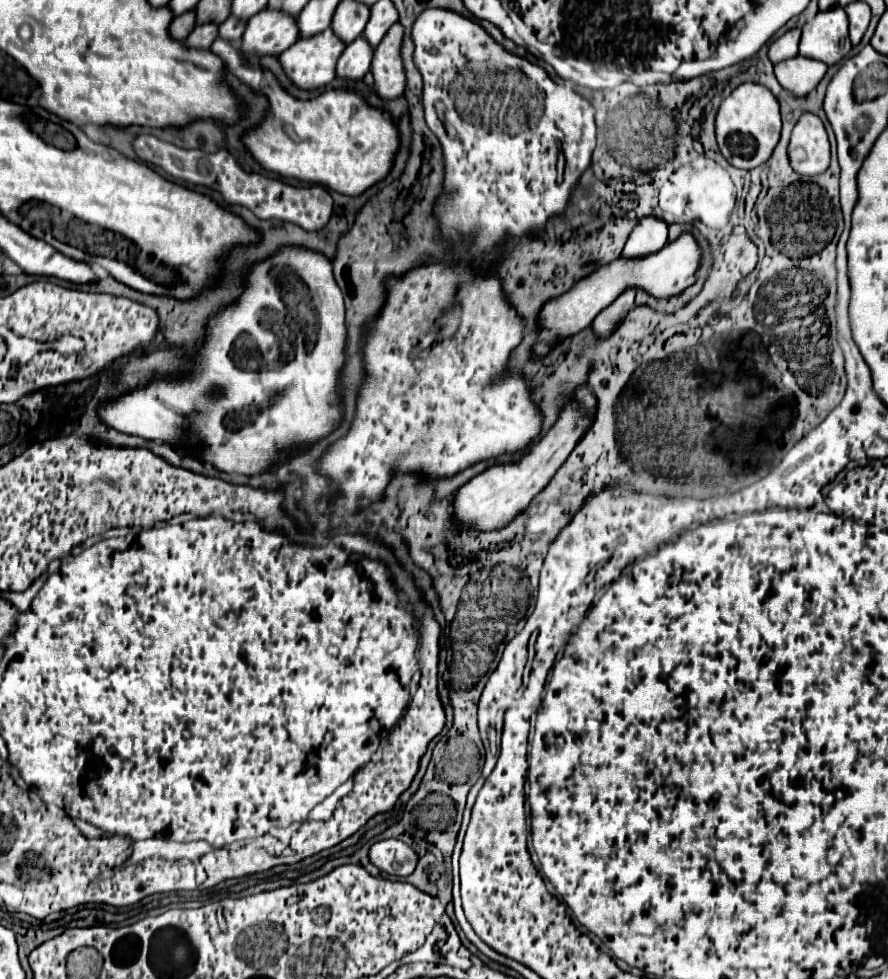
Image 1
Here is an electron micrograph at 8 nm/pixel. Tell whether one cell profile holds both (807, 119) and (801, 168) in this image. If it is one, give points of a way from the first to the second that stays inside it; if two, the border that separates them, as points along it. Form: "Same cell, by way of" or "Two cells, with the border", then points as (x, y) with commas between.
Same cell, by way of (808, 165)

